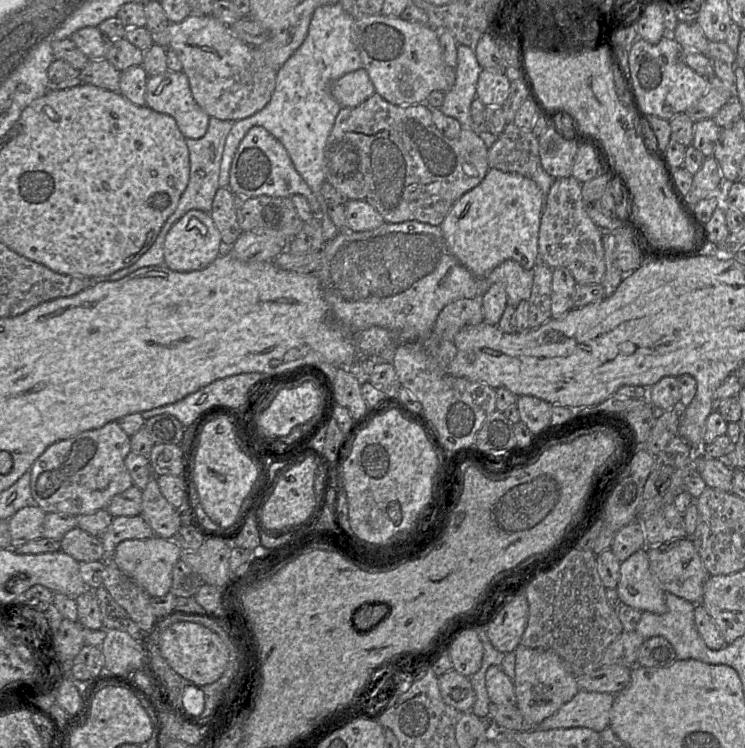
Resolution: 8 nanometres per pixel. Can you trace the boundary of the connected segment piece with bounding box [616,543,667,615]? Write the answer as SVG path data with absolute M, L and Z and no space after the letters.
M647 543L646 548L636 551L625 561L621 562L620 577L616 591L623 604L626 604L638 611L647 611L658 615L667 612L665 591L658 584L650 570L647 555Z

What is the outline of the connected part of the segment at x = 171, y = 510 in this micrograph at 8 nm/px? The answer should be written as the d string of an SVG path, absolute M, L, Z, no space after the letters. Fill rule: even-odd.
M153 474L146 488L142 491L141 514L151 527L155 536L173 540L181 527L177 510L162 495L157 477Z

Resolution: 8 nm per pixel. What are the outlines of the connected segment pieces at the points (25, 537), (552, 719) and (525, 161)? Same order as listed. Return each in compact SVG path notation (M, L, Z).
M38 505L18 510L10 519L8 526L11 535L11 548L17 548L30 541L43 537L43 523L46 512Z
M579 689L571 700L545 718L537 728L587 727L597 732L610 724L611 708L615 694Z
M514 123L507 124L496 142L488 148L488 164L490 168L530 177L537 166L541 165L538 137L532 130L521 129Z

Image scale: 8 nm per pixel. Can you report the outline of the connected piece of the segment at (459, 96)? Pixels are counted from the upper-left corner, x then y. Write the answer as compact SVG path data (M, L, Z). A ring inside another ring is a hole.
M459 44L455 83L445 93L444 101L439 108L445 115L457 119L462 128L471 129L476 134L486 130L484 125L478 125L472 120L470 113L470 106L476 98L477 81L482 70L474 50Z

